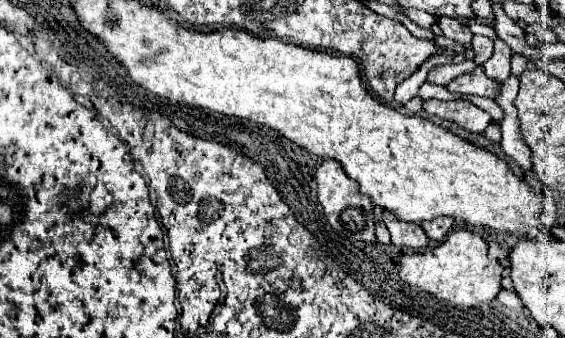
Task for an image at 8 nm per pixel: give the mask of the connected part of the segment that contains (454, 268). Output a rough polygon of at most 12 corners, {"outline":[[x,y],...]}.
{"outline":[[466,230],[402,256],[406,284],[466,308],[492,302],[504,266]]}

